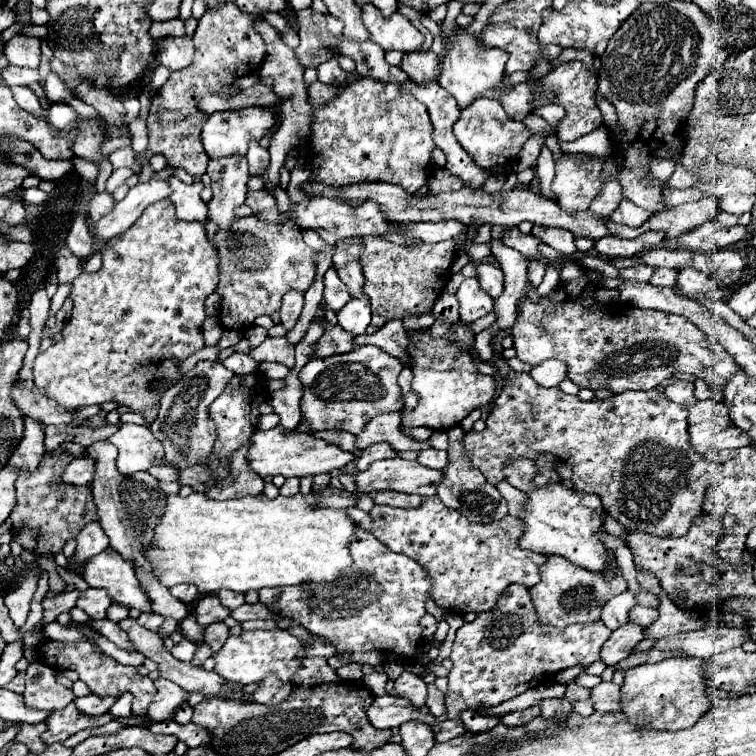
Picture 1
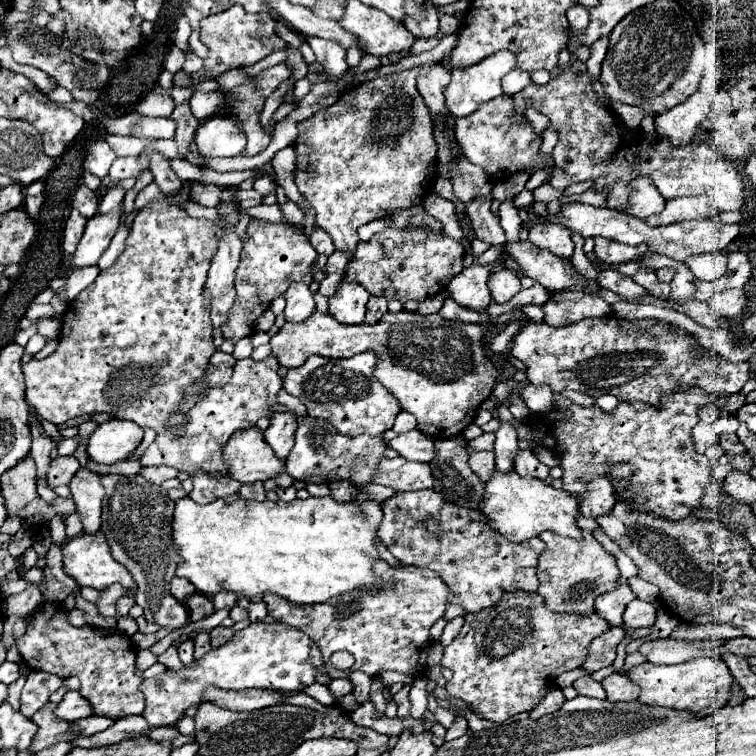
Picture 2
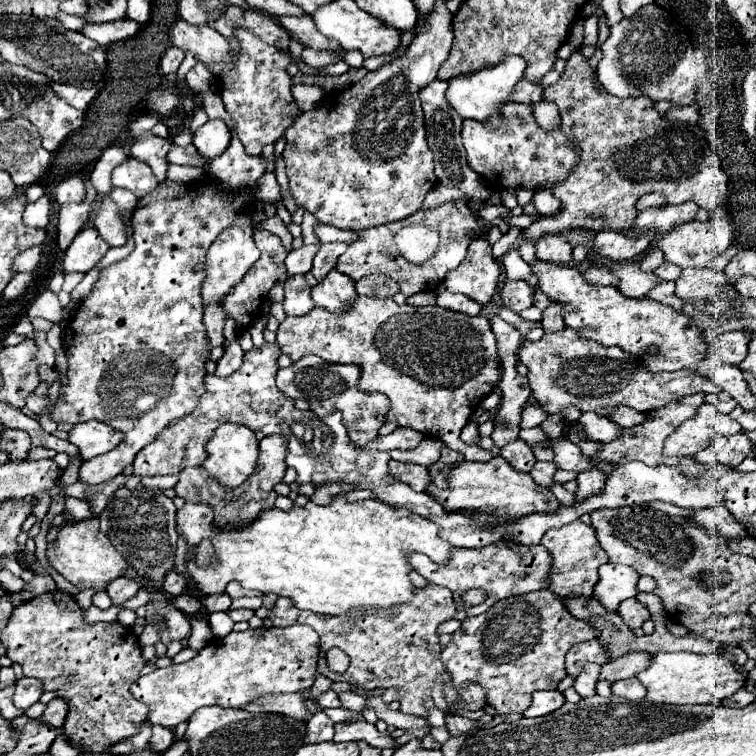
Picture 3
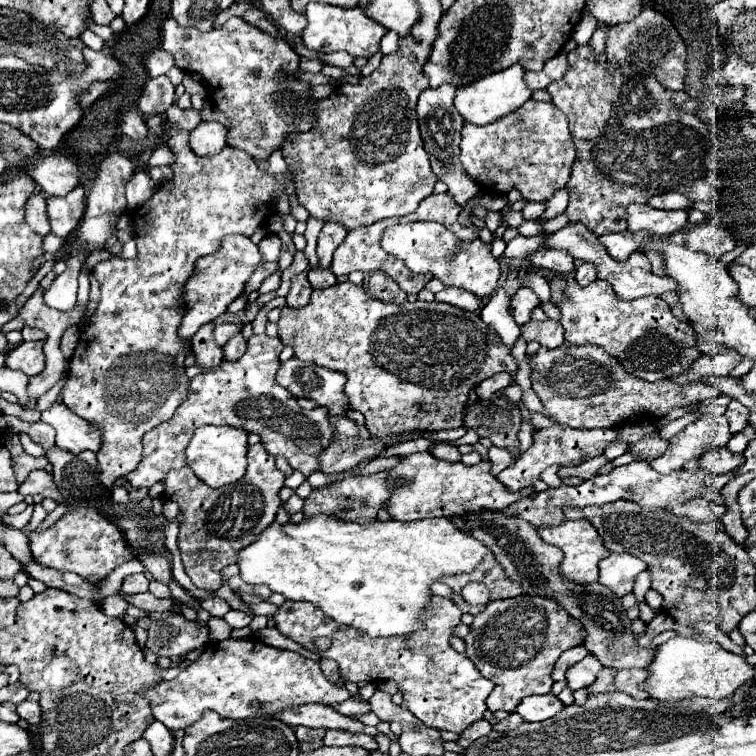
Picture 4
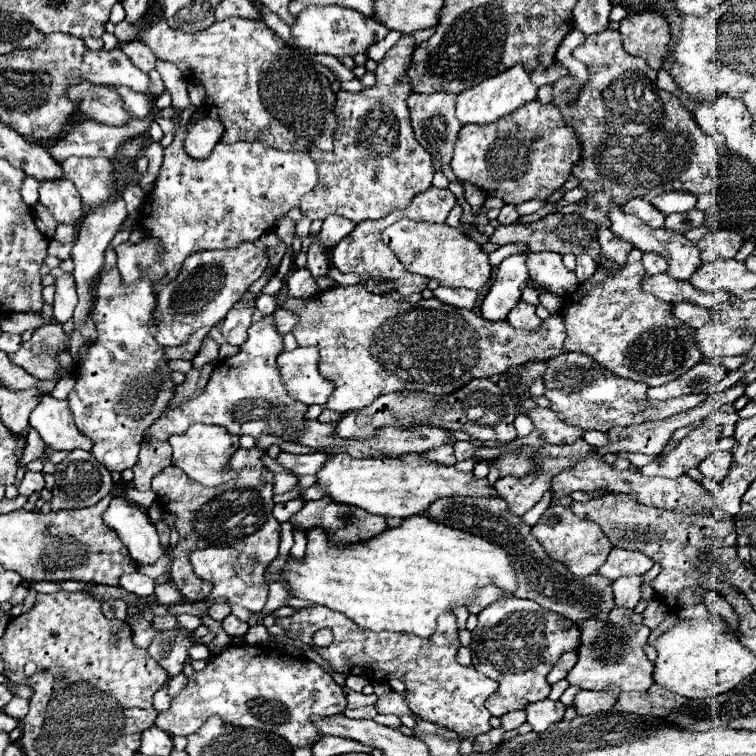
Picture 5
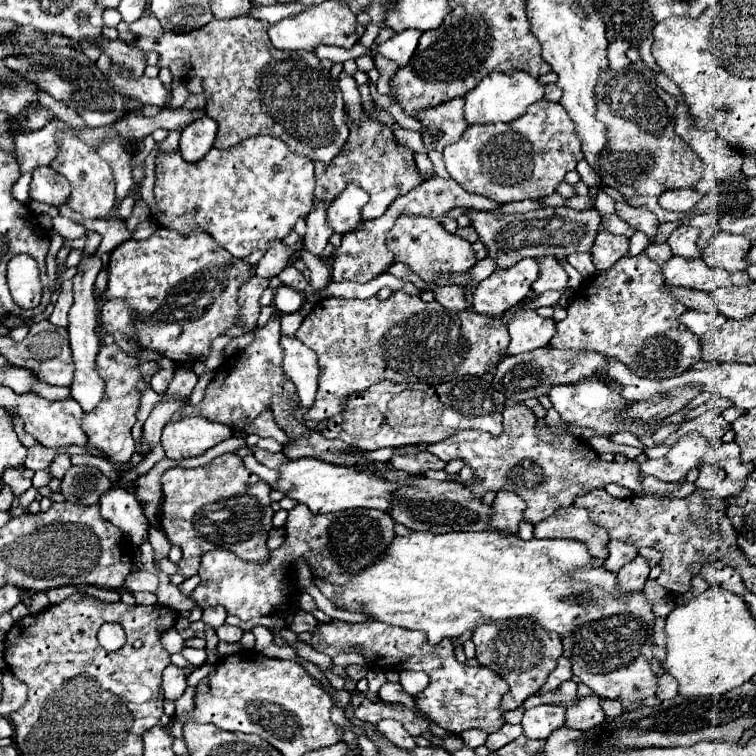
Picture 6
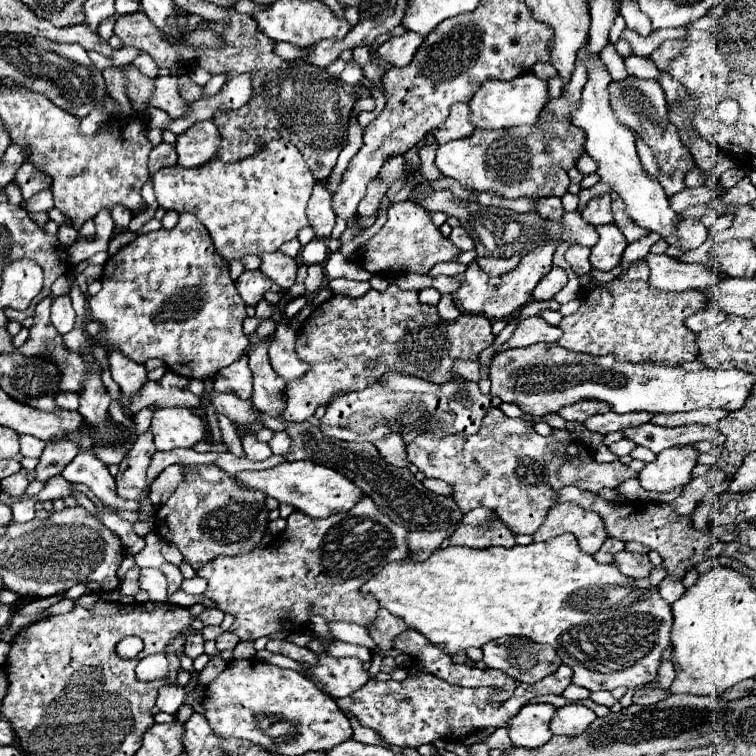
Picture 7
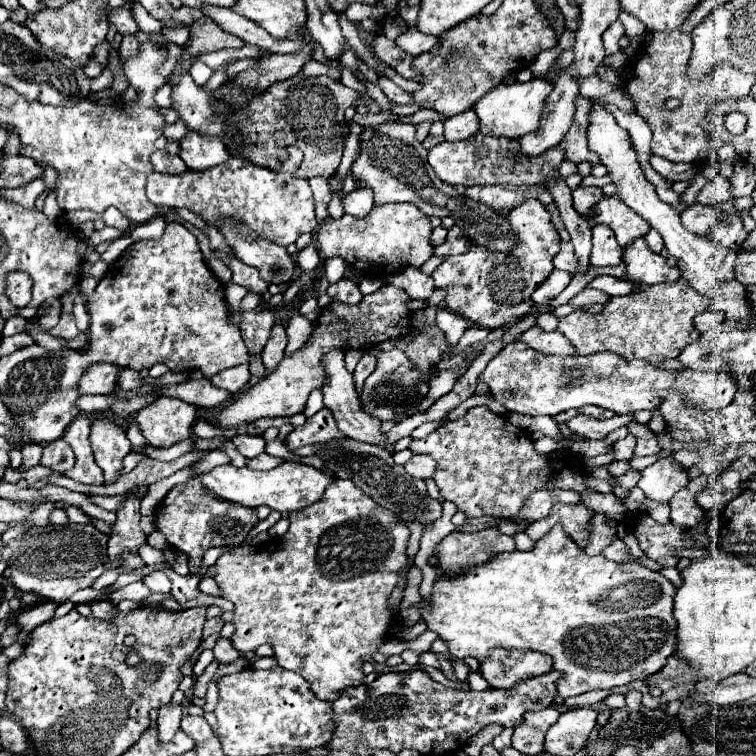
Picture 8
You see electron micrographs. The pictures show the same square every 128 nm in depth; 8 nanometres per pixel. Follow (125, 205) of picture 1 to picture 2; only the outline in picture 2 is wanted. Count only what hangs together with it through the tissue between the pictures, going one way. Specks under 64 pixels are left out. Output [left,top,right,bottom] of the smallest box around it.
[70,208,122,270]

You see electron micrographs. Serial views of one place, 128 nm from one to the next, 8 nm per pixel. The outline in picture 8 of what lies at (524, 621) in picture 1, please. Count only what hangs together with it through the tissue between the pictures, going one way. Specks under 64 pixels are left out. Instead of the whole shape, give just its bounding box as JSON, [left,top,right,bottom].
[480,650,552,688]

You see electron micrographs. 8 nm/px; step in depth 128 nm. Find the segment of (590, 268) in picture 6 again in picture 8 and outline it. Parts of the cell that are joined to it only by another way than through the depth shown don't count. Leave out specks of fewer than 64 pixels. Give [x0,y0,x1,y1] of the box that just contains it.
[554,242,578,272]

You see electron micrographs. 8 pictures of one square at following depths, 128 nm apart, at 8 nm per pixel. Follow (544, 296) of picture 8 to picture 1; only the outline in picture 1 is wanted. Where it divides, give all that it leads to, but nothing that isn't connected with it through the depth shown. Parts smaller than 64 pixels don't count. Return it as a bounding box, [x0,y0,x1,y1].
[532,226,576,256]

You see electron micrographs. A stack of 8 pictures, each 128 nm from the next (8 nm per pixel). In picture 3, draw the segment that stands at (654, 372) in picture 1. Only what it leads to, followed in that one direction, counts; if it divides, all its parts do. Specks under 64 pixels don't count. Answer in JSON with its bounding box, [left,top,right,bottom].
[518,328,720,414]

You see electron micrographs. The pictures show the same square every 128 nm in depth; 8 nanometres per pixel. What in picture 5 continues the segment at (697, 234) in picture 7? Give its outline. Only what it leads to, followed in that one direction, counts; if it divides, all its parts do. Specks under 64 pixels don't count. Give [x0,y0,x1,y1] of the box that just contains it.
[608,204,702,280]

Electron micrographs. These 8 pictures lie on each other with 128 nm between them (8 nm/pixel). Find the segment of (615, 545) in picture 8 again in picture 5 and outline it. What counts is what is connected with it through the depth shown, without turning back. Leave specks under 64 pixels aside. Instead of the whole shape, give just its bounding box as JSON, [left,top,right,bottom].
[614,576,642,608]

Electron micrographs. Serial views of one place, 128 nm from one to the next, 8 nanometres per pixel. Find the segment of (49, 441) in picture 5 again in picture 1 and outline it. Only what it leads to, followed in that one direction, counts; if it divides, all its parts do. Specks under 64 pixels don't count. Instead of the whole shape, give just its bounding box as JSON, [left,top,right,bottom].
[106,424,162,474]

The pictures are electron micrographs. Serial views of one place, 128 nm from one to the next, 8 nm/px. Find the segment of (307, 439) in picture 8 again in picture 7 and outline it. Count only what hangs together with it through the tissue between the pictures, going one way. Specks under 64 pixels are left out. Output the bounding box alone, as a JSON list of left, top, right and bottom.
[320,372,502,442]

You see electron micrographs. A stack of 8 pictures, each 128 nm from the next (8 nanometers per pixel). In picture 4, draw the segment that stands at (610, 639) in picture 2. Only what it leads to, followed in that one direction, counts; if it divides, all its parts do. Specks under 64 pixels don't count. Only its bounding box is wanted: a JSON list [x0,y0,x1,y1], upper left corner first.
[552,646,588,680]

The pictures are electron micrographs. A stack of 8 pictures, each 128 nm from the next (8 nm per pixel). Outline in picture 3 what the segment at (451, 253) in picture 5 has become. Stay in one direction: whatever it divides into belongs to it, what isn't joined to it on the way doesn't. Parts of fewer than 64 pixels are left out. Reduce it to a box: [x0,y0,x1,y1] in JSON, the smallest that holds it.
[394,226,500,304]

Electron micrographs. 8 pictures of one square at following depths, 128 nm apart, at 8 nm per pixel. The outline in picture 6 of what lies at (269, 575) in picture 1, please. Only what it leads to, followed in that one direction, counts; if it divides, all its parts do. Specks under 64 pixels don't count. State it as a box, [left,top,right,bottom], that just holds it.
[314,532,656,704]

